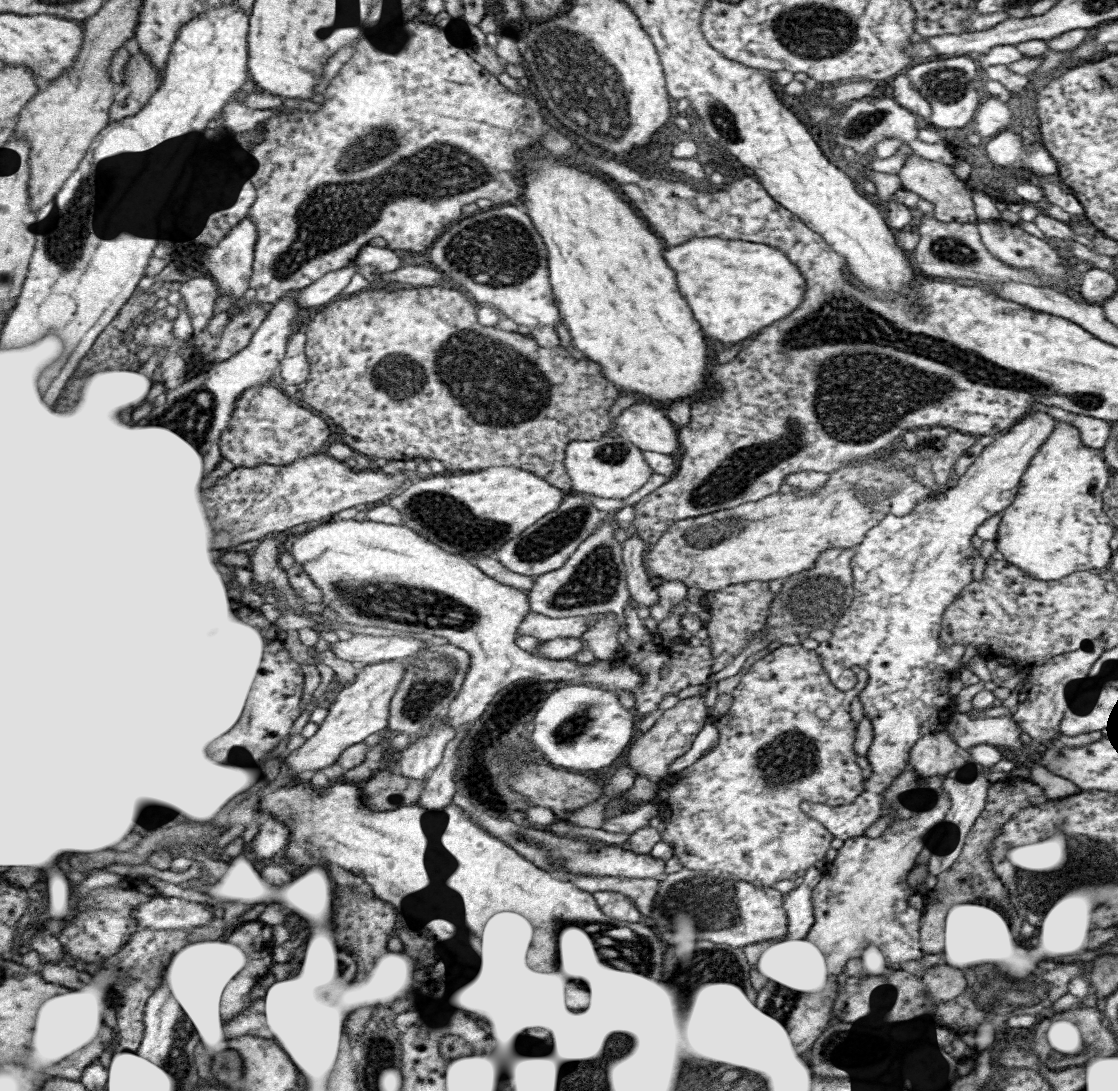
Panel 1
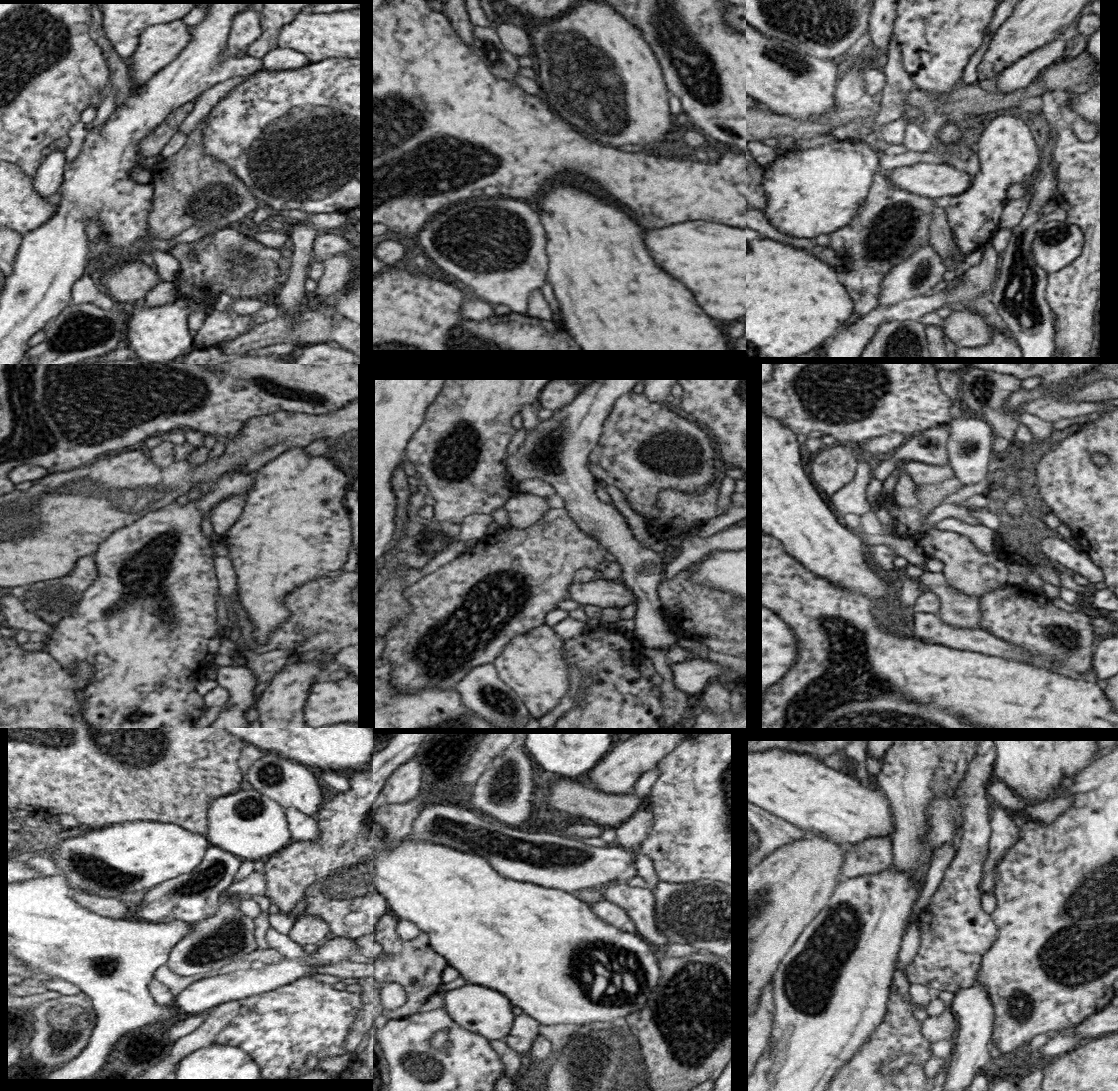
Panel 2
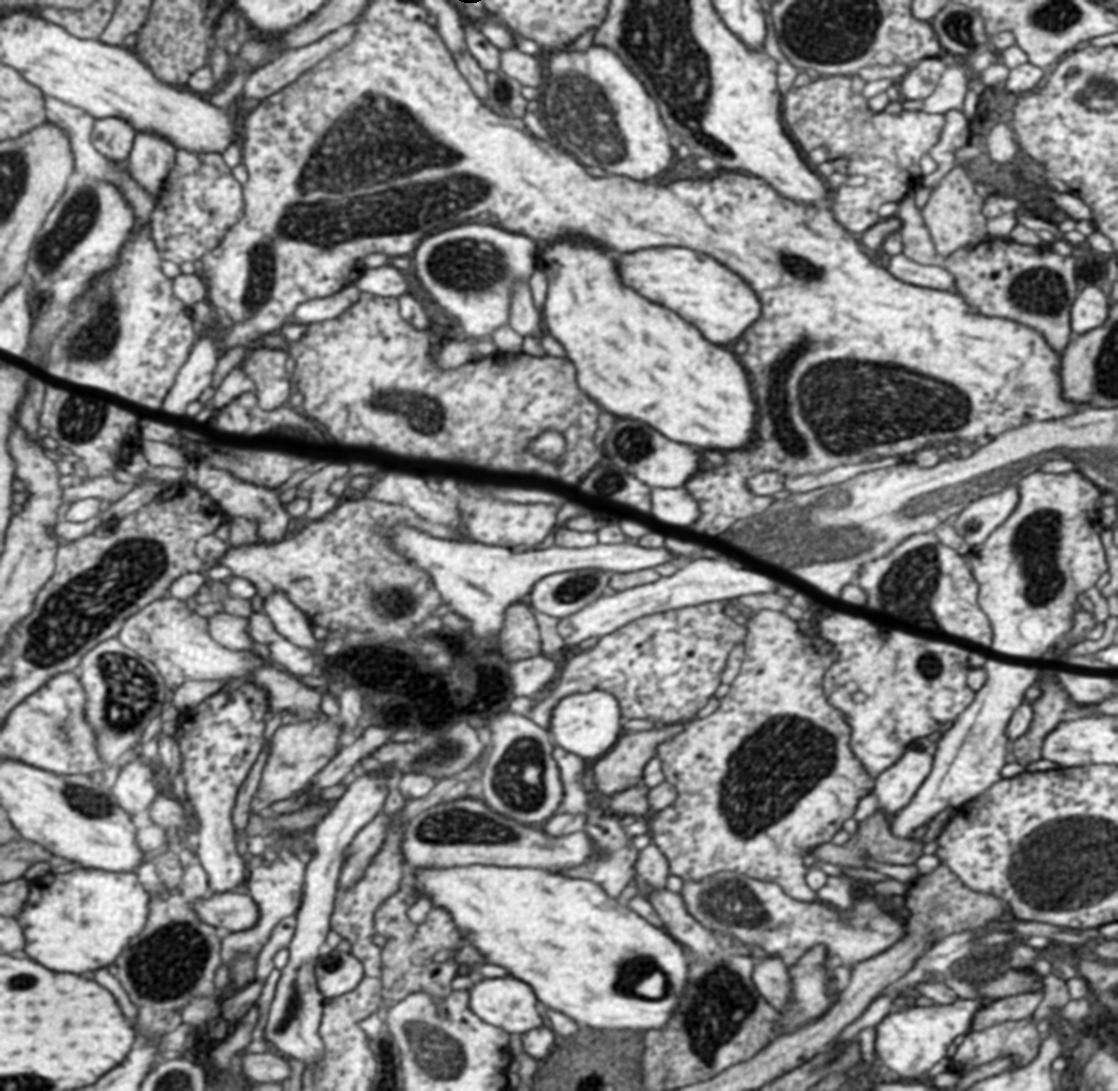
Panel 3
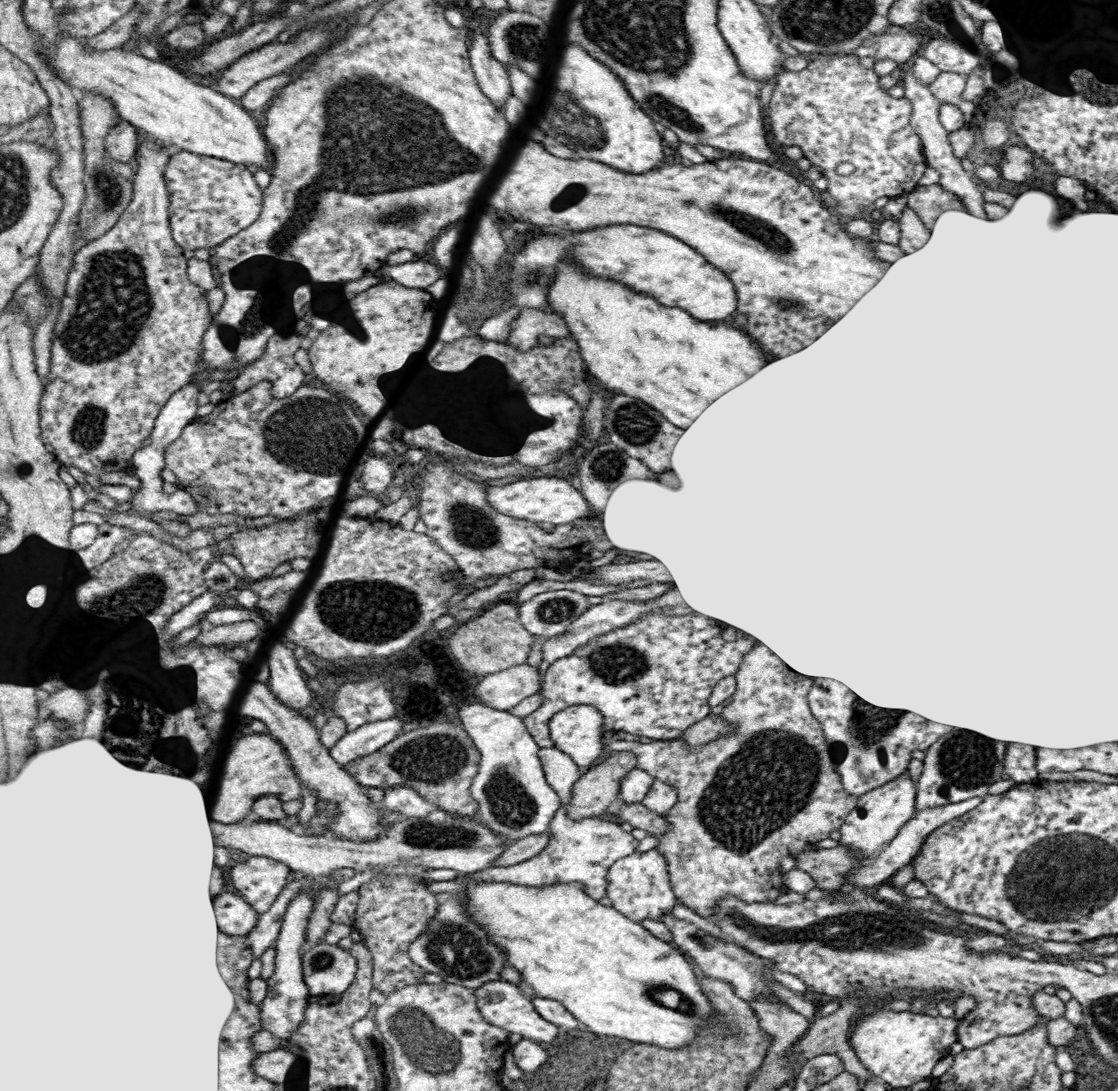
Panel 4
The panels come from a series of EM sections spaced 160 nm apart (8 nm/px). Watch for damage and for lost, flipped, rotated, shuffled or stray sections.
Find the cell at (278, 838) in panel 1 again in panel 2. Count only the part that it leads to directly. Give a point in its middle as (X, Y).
(1019, 76)

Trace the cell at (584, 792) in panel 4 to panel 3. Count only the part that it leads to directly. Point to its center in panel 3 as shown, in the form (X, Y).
(622, 769)

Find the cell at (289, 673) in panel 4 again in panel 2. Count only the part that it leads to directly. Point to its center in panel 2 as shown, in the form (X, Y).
(558, 451)

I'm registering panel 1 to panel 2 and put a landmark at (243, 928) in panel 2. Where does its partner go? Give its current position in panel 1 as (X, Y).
(608, 577)

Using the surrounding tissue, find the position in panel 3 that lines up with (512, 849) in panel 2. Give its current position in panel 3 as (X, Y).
(528, 837)

